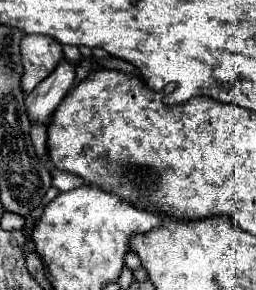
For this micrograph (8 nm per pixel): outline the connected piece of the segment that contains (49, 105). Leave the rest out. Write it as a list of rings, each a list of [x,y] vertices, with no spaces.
[[[60,60],[54,72],[26,96],[28,118],[48,124],[52,112],[56,110],[56,106],[66,96],[72,84],[74,84],[74,66],[68,60]]]

